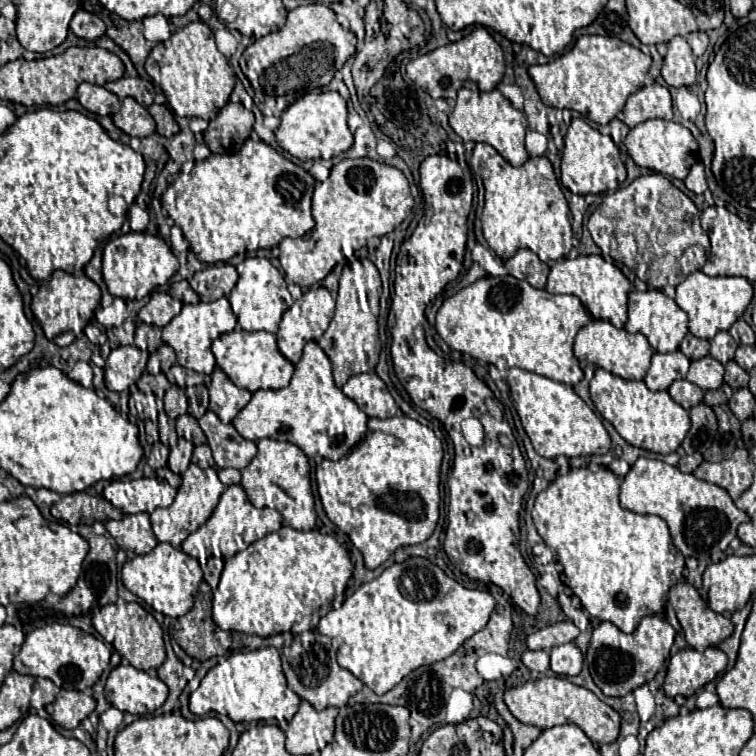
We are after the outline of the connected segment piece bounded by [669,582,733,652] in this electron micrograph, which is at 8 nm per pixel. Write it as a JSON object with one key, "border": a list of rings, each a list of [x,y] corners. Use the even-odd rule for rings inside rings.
{"border":[[[679,582],[669,590],[669,602],[677,612],[685,638],[691,648],[705,650],[731,636],[733,624],[723,614],[713,612],[689,582]]]}

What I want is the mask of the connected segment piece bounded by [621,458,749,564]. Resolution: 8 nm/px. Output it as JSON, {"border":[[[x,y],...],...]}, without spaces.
{"border":[[[639,458],[623,478],[621,506],[631,512],[661,516],[681,554],[695,556],[707,564],[725,558],[729,542],[737,536],[737,526],[749,520],[749,516],[733,504],[725,488],[699,480],[693,474],[683,474],[677,466],[649,458]]]}

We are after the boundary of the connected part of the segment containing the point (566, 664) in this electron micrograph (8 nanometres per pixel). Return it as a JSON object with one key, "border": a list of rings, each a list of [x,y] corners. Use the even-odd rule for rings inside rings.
{"border":[[[569,642],[551,648],[551,670],[559,676],[577,676],[583,668],[581,650]]]}

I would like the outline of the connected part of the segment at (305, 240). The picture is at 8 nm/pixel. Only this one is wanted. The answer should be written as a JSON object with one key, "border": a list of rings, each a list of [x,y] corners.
{"border":[[[355,158],[355,160],[341,160],[331,168],[331,176],[325,182],[315,184],[315,194],[313,194],[313,218],[315,218],[315,228],[299,238],[285,238],[279,244],[279,262],[283,264],[285,276],[299,284],[303,290],[319,284],[337,262],[341,260],[351,261],[354,259],[356,250],[366,246],[367,241],[373,237],[382,237],[387,232],[393,232],[405,216],[413,208],[413,196],[409,190],[409,182],[405,174],[399,168],[393,168],[383,162],[375,162],[371,158]]]}

